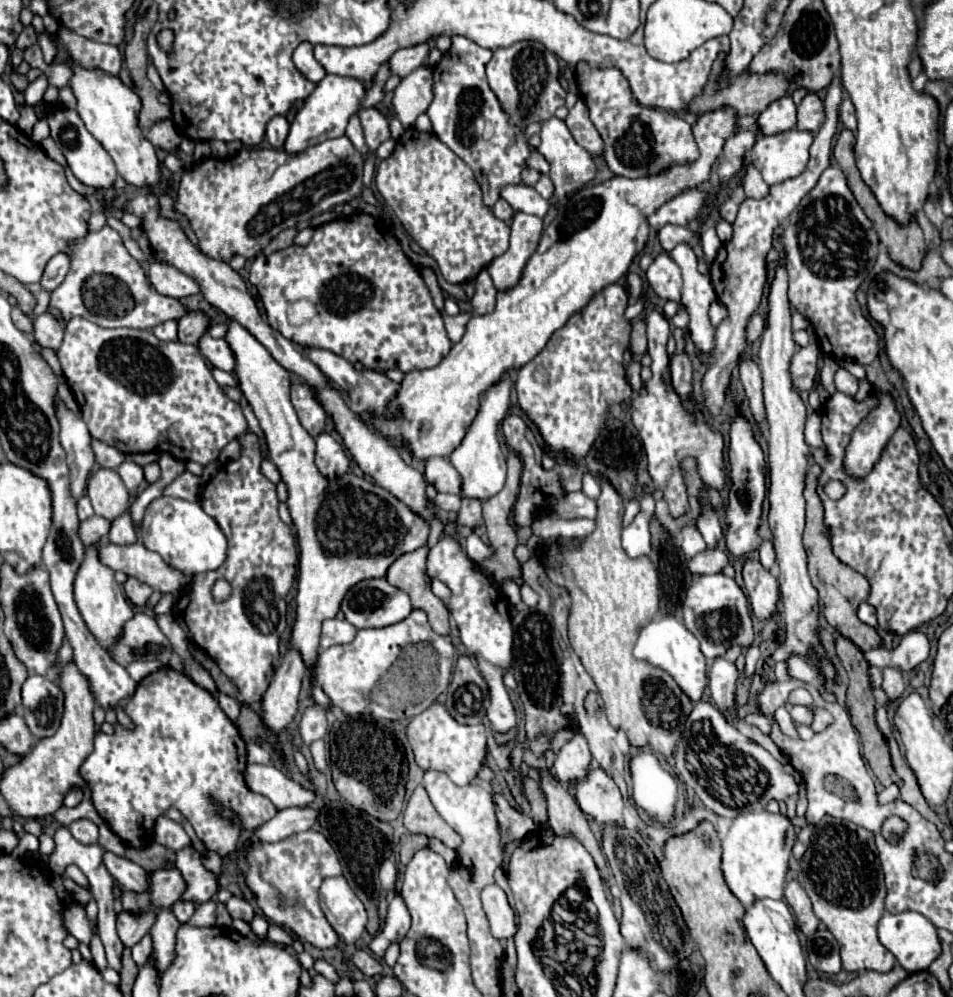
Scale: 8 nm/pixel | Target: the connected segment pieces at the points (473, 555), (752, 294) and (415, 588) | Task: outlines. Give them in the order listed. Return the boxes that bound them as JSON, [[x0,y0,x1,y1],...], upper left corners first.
[[466,532,490,564],[702,78,842,418],[386,546,450,636]]

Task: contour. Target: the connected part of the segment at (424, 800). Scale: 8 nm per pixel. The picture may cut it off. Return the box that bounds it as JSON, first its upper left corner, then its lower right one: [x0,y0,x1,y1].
[404,786,462,848]

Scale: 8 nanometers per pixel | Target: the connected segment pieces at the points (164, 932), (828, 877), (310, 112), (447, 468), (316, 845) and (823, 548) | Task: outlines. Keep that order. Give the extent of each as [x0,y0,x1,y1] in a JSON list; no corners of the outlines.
[[150,908,180,974],[798,816,896,972],[284,74,366,154],[424,456,460,494],[246,828,342,950],[804,464,880,652]]

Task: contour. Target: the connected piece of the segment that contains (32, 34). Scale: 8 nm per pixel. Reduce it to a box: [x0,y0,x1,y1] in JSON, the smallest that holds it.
[16,24,38,50]

